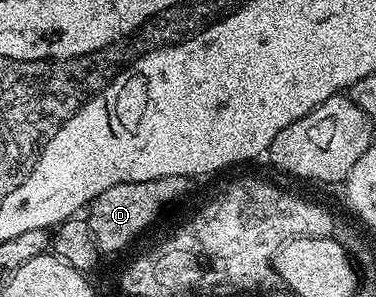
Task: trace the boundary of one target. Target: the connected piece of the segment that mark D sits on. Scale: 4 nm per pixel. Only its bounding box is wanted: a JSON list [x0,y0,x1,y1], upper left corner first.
[86,176,189,256]

